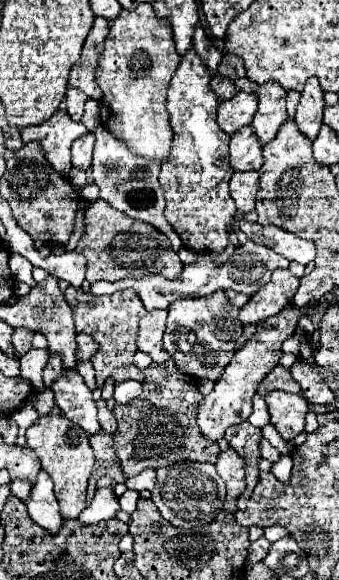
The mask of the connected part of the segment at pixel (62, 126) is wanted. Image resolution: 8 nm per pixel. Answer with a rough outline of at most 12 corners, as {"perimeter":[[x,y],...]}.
{"perimeter":[[65,111],[23,129],[23,143],[39,141],[53,169],[67,177],[71,143],[85,133]]}

